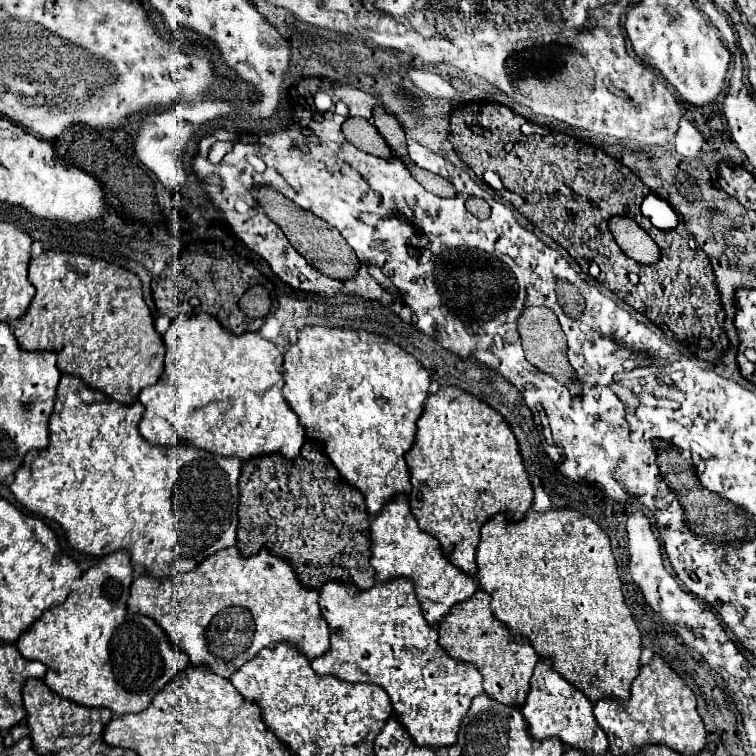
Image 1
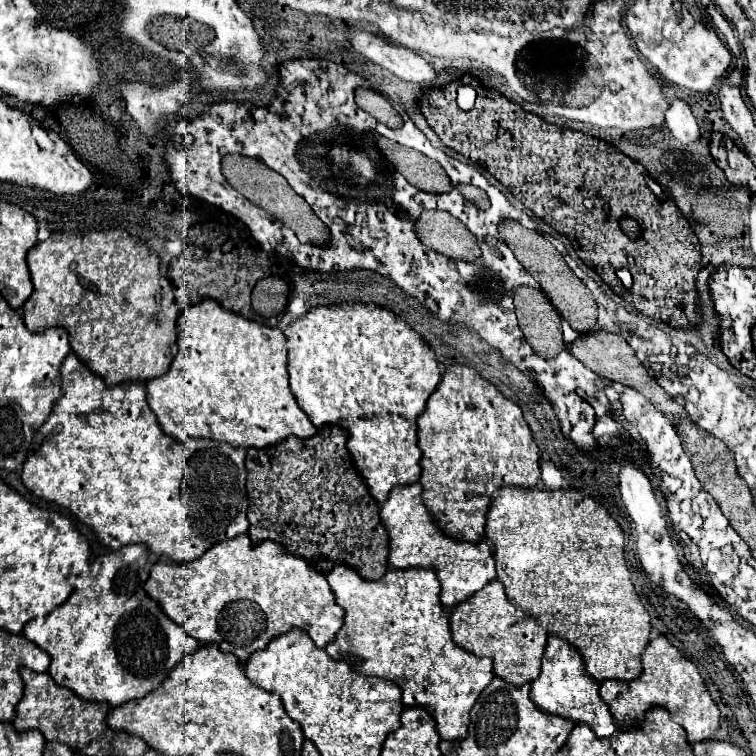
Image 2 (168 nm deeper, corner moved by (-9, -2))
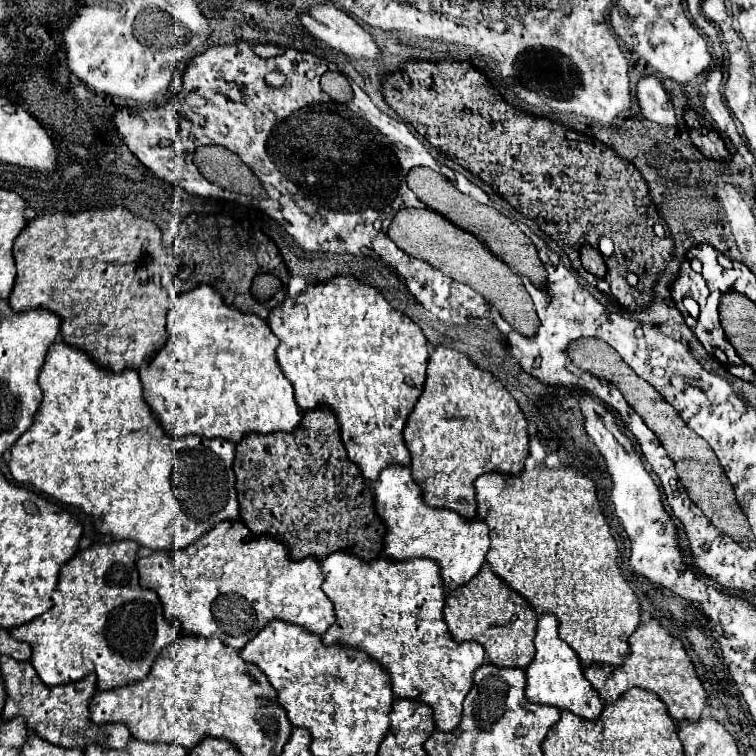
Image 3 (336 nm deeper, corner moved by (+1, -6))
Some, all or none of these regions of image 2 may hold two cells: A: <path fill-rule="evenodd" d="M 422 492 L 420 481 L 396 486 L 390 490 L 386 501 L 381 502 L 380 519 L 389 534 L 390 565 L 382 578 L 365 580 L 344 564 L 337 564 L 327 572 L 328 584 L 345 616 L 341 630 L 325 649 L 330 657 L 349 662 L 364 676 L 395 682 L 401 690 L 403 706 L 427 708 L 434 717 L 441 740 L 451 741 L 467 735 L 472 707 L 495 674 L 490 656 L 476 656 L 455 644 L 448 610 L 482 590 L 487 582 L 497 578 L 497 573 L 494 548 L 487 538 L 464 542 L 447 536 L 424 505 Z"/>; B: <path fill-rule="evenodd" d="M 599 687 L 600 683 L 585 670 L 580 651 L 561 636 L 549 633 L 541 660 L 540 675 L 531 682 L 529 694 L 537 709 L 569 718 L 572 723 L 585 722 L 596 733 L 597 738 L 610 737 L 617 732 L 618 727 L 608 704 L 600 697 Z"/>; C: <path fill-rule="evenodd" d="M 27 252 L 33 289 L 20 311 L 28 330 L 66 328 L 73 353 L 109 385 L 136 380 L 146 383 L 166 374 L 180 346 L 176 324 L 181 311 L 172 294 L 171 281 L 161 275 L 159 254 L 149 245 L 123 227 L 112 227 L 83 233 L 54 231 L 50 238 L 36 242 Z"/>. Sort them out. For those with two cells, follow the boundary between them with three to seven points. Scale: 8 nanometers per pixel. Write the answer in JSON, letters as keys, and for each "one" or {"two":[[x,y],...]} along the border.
{"A":{"two":[[390,568],[432,567],[440,584],[439,598],[441,604],[447,610]]},"B":"one","C":"one"}

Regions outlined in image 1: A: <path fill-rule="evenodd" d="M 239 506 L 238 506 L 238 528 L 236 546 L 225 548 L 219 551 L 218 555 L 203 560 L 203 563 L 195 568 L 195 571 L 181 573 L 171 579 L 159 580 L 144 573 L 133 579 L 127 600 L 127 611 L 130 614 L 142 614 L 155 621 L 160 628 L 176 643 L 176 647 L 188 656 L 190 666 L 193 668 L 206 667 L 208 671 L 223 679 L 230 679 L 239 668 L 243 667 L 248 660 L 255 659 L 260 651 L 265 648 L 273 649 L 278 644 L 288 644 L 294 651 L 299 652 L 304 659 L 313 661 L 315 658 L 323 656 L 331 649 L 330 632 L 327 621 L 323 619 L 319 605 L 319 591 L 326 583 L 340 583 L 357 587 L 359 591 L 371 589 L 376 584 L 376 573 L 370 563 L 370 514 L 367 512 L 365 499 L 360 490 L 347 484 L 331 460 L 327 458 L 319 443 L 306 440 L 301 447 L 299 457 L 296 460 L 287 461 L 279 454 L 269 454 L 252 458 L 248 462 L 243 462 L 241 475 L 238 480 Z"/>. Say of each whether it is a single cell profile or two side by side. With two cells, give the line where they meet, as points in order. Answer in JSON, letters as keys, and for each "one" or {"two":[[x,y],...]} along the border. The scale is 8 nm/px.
{"A":{"two":[[236,546],[246,556],[266,548],[290,565],[302,587],[318,591]]}}

